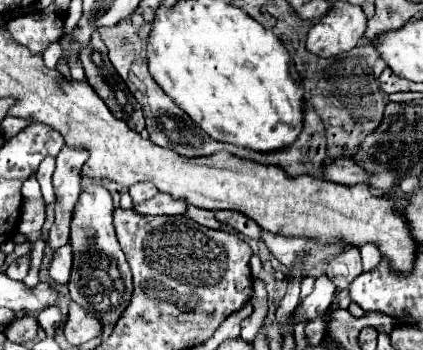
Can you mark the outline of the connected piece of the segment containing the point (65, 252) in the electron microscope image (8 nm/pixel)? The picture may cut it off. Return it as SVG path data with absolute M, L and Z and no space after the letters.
M66 243L64 247L56 249L54 251L54 257L52 257L52 263L50 263L50 277L52 281L56 283L68 283L68 277L70 277L70 271L72 271L72 247L70 243Z

